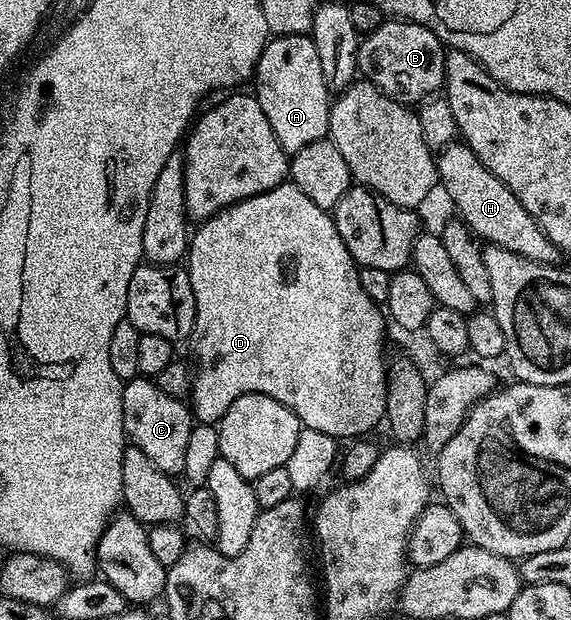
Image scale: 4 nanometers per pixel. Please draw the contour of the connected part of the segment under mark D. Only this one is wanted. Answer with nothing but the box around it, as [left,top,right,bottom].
[186,183,387,439]

